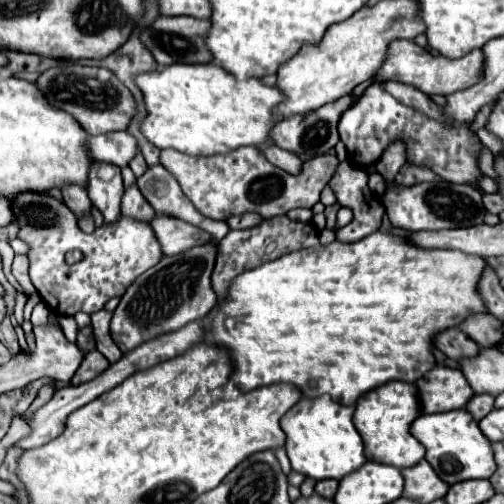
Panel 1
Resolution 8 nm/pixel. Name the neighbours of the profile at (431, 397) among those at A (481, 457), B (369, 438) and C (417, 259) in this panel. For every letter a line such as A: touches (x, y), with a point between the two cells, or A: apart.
A: touches (443, 411)
B: touches (417, 398)
C: touches (424, 374)

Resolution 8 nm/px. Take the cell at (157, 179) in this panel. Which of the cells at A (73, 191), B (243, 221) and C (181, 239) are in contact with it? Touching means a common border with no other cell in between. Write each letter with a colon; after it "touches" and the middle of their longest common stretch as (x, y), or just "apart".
A: apart
B: touches (227, 224)
C: touches (190, 223)

